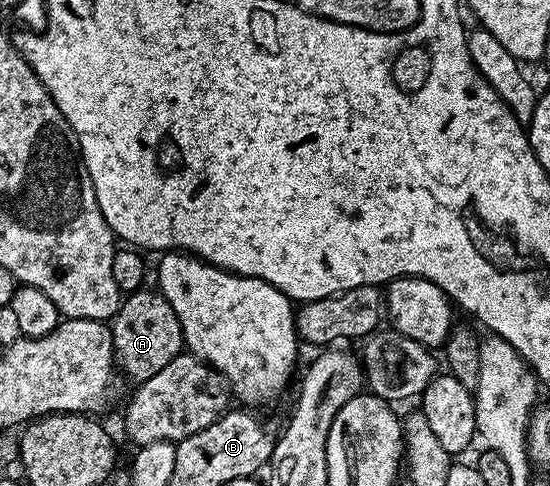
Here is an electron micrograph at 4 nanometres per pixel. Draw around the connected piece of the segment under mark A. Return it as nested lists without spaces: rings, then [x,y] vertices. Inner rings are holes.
[[[146,291],[145,316],[133,316],[128,320],[125,314],[113,317],[111,327],[113,330],[113,355],[118,369],[121,368],[133,379],[134,385],[139,385],[147,378],[155,378],[167,362],[182,355],[185,348],[183,326],[179,326],[179,318],[175,318],[175,310],[167,302],[167,298],[160,291]]]

